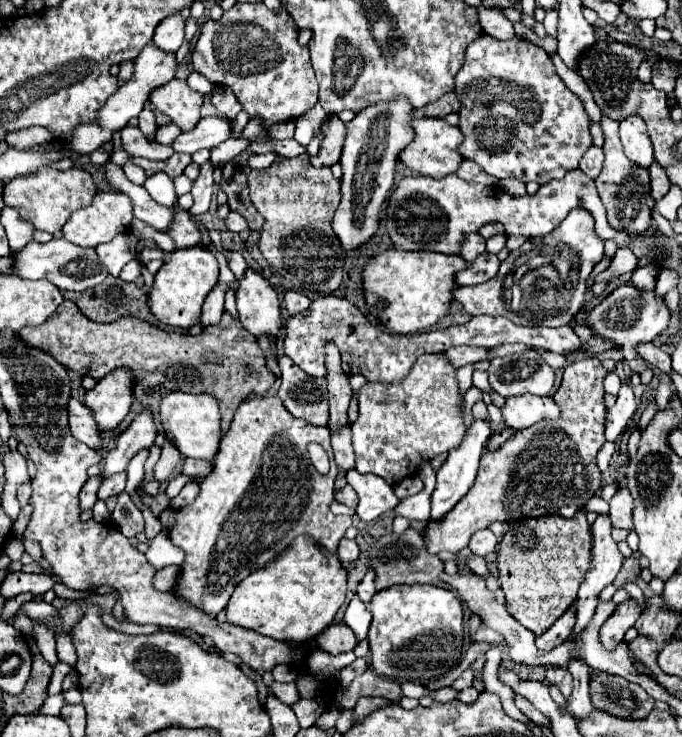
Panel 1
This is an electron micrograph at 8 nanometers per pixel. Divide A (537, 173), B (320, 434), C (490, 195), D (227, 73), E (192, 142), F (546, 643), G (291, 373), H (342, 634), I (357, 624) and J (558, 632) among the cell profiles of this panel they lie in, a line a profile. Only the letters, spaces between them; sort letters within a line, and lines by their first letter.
A
B
C
D
E
F J
G
H
I

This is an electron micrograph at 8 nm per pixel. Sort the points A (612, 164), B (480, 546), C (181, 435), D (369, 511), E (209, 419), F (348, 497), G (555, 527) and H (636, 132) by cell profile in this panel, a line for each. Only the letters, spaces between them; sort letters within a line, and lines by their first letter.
A
B
C E
D
F
G
H

